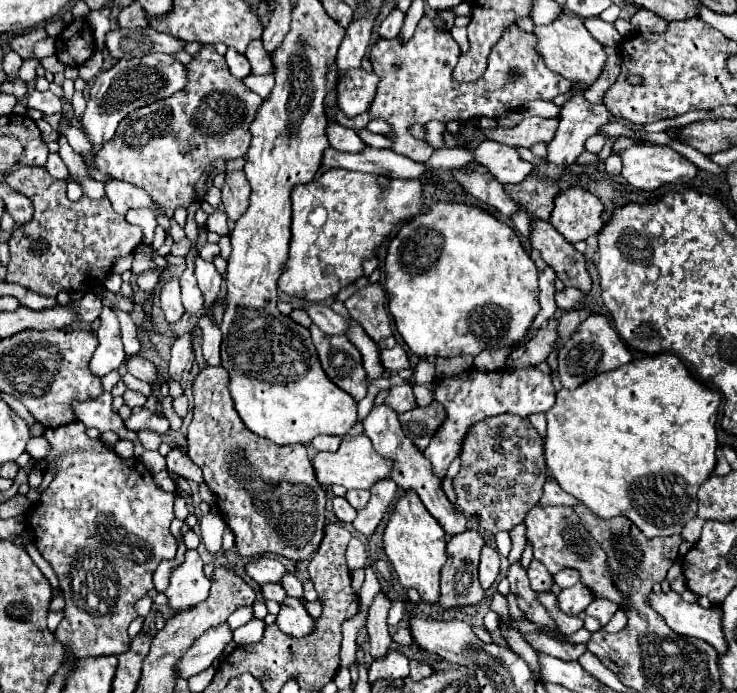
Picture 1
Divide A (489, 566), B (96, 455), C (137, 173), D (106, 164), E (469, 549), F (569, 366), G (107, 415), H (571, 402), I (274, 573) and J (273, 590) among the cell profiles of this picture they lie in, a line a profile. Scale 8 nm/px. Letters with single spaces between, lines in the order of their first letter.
A
B
C D
E
F
G
H
I
J

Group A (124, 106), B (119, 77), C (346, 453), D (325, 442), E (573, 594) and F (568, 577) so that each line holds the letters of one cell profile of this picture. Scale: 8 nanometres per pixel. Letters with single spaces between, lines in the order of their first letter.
A B
C
D
E
F

